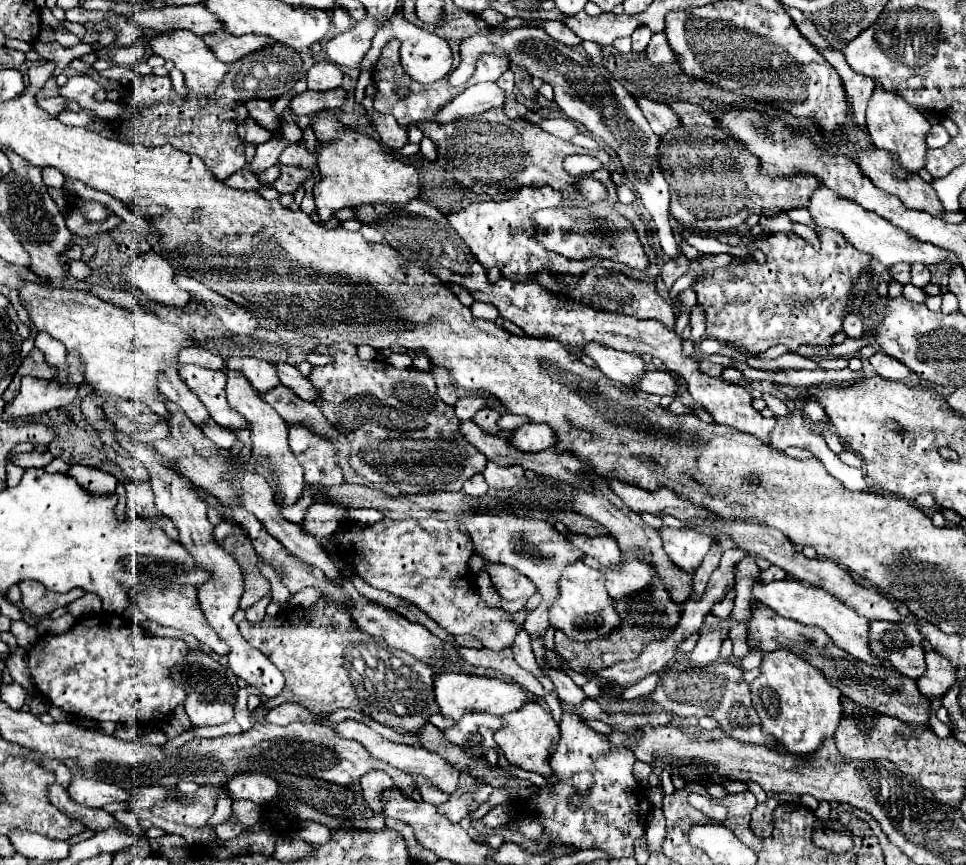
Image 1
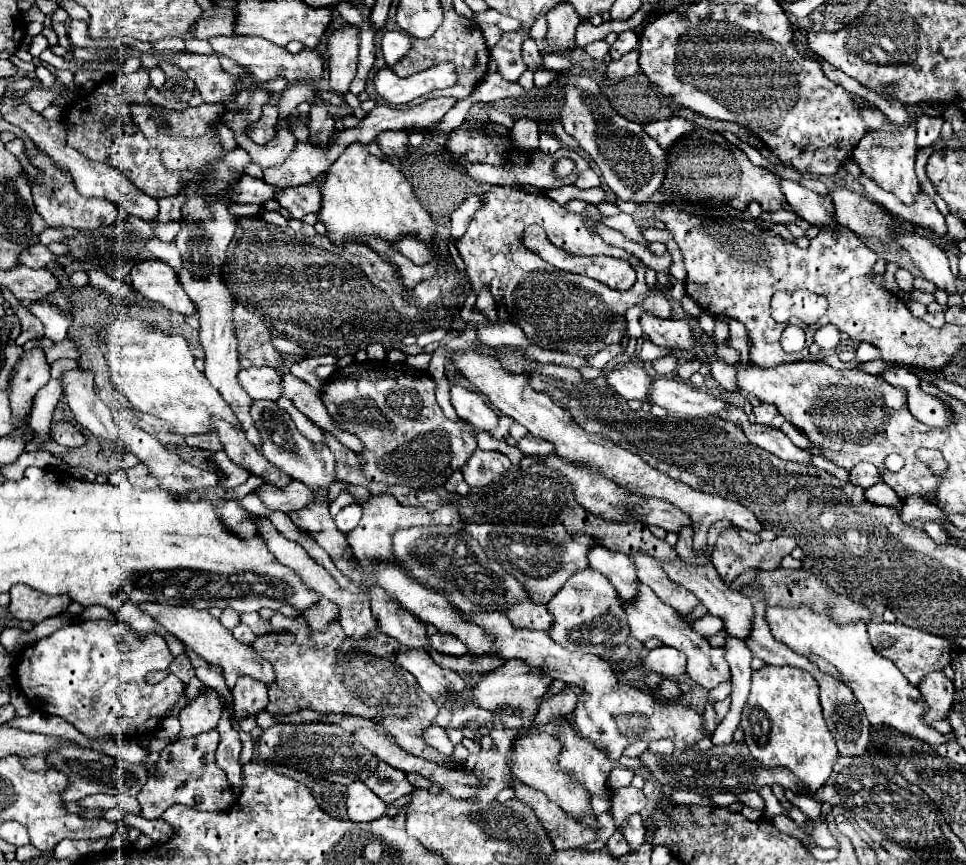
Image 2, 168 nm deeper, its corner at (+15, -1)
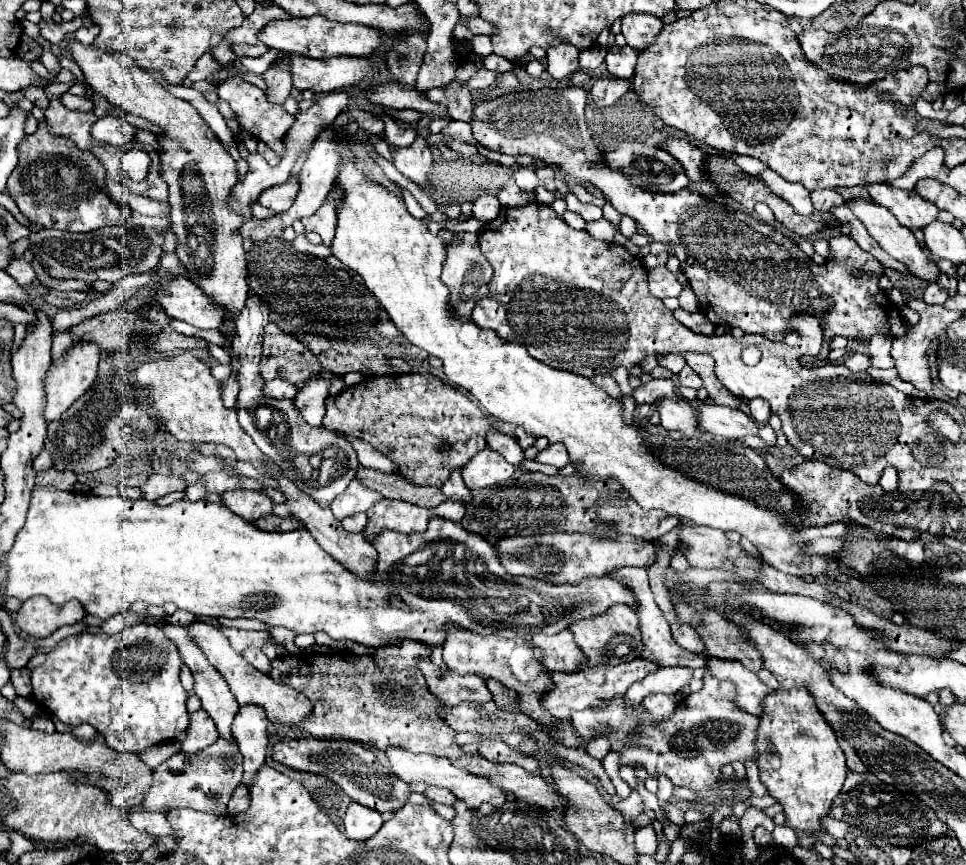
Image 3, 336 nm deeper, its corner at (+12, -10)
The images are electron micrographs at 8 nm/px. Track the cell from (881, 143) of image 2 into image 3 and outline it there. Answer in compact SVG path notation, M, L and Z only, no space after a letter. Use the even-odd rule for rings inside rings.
M870 184L866 190L876 204L886 206L896 220L910 230L922 230L934 222L940 212L932 202L920 200L912 190L894 190L890 184Z

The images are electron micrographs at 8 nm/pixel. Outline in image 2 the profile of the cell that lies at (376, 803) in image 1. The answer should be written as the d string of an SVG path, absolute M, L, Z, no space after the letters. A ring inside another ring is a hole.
M361 781L347 785L347 813L351 821L373 821L385 813L385 803Z

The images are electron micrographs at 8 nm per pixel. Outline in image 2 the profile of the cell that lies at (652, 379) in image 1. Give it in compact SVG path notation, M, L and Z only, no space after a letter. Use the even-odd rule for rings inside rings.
M657 377L649 387L649 401L667 409L671 417L681 419L697 419L709 417L721 411L727 403L707 393L707 389L695 389L687 383L679 383L675 379Z

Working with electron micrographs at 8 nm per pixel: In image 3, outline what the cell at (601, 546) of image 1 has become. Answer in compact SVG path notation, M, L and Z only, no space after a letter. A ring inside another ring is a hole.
M638 570L638 578L636 580L630 580L630 588L632 592L636 592L636 600L640 604L638 608L638 618L640 618L640 630L644 632L644 646L646 650L642 652L642 658L646 660L656 660L656 664L660 666L684 666L684 668L692 668L692 670L706 670L708 668L708 660L710 656L708 654L694 654L694 652L688 652L684 648L680 648L676 644L676 640L672 638L672 632L670 632L670 624L668 620L664 618L662 610L656 606L654 602L654 596L652 596L652 590L648 586L648 574L646 570Z

